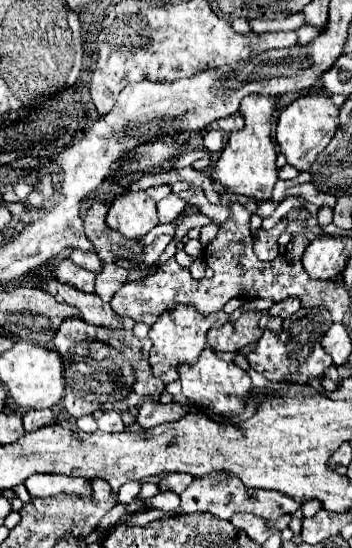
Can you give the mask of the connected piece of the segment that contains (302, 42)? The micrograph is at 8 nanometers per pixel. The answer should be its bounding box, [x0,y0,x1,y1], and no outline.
[297,24,319,46]

